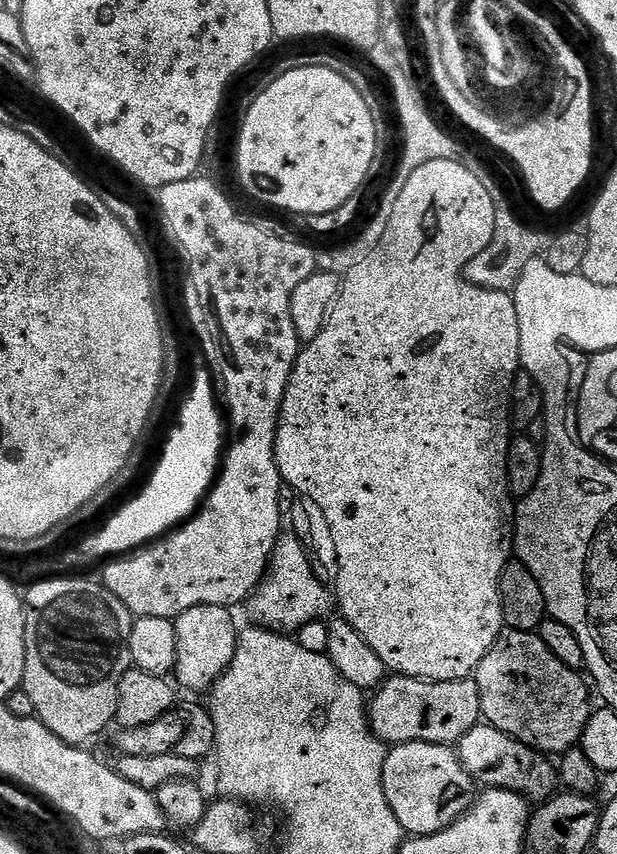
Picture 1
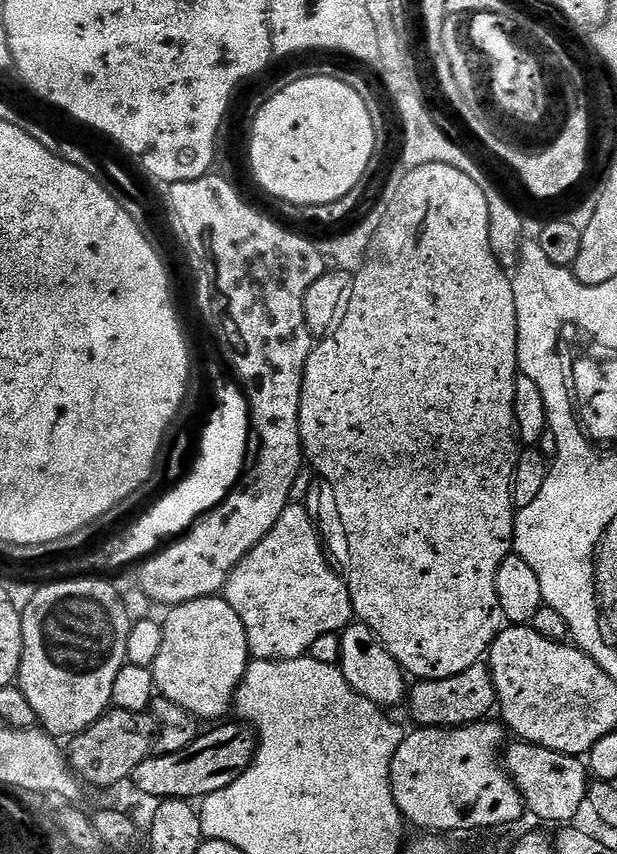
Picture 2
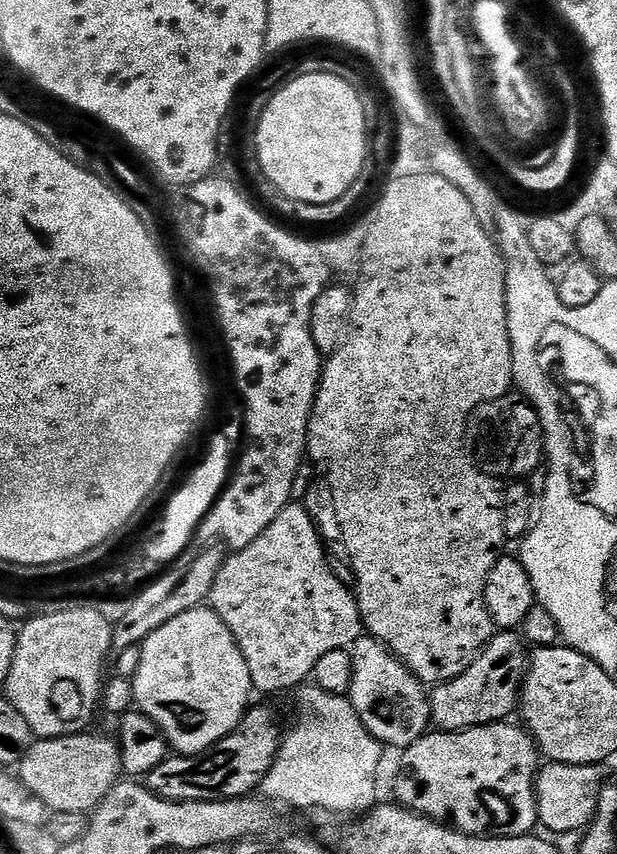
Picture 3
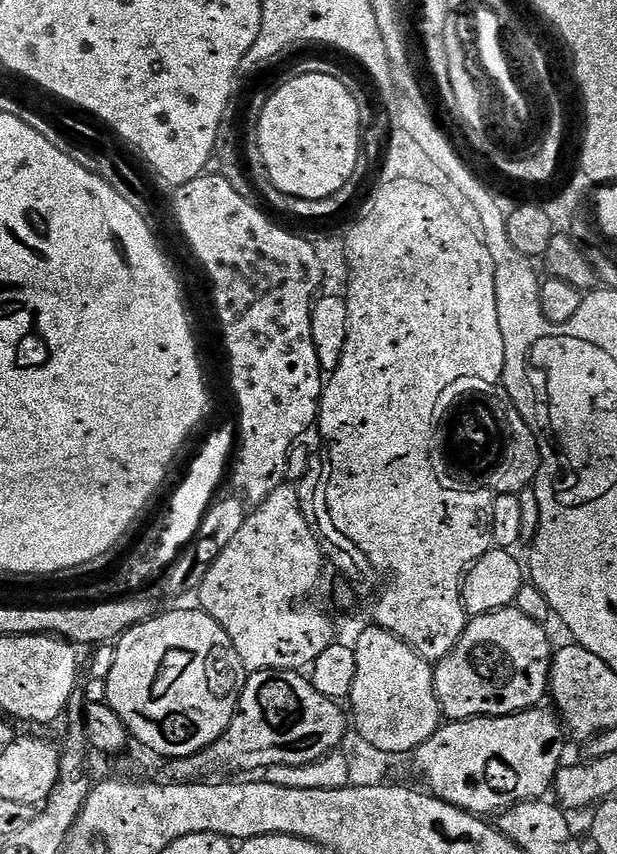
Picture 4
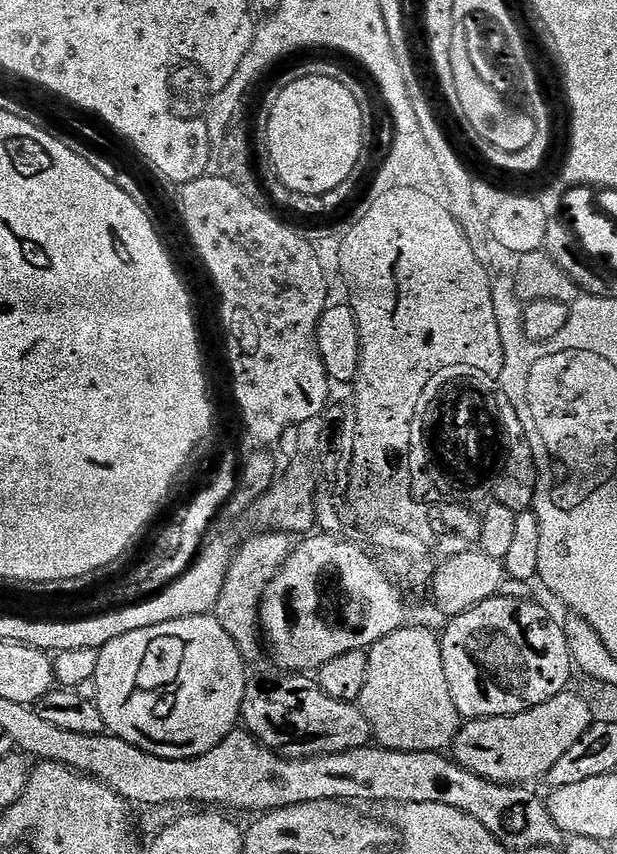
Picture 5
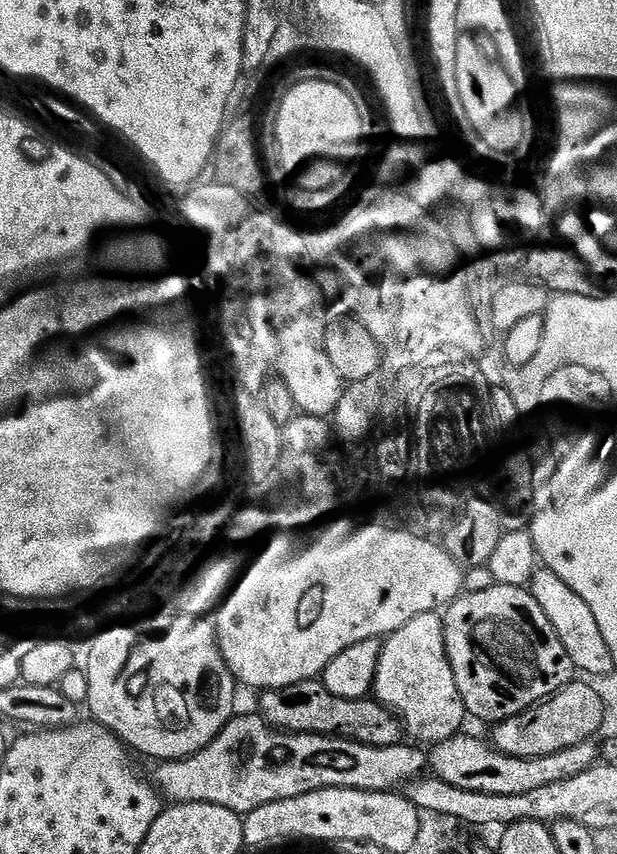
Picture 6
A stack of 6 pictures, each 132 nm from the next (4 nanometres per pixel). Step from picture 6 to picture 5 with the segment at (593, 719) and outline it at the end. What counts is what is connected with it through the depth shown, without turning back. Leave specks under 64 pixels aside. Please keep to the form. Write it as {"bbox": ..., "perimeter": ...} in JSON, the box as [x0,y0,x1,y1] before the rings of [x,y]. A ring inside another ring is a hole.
{"bbox":[450,690,592,786],"perimeter":[[[565,690],[560,692],[550,702],[542,702],[522,714],[513,716],[491,716],[485,720],[470,720],[456,733],[455,740],[450,745],[451,759],[462,765],[466,770],[478,774],[483,780],[493,780],[496,784],[515,784],[517,786],[527,785],[528,780],[536,780],[547,777],[550,766],[574,746],[586,734],[586,730],[592,725],[592,709],[585,697],[578,691]]]}

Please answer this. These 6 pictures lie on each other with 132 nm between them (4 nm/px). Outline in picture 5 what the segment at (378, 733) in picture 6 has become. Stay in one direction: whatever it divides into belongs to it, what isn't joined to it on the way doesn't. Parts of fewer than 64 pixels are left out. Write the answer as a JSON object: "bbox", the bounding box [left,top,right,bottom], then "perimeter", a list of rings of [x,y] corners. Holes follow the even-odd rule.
{"bbox":[242,671,373,760],"perimeter":[[[275,671],[249,679],[242,709],[243,727],[265,748],[290,760],[305,760],[307,756],[353,752],[373,743],[372,727],[366,722],[359,703],[347,704],[330,698],[311,675]]]}

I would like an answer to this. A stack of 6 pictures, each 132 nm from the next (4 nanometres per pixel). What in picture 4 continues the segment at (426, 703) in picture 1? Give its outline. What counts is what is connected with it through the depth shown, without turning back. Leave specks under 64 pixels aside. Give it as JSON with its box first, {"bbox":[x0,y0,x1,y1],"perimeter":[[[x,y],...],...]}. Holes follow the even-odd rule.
{"bbox":[432,606,554,722],"perimeter":[[[513,606],[510,608],[503,608],[497,612],[490,614],[482,614],[481,616],[474,616],[469,619],[466,630],[462,634],[462,638],[454,646],[451,654],[444,657],[435,665],[434,675],[432,678],[432,686],[436,690],[436,697],[440,703],[440,711],[443,719],[448,722],[455,722],[457,720],[473,720],[479,716],[513,716],[516,712],[526,712],[530,708],[535,708],[541,703],[540,700],[549,695],[550,692],[550,677],[552,675],[552,657],[554,655],[554,644],[548,641],[548,628],[538,621],[532,621],[526,614],[522,614]]]}

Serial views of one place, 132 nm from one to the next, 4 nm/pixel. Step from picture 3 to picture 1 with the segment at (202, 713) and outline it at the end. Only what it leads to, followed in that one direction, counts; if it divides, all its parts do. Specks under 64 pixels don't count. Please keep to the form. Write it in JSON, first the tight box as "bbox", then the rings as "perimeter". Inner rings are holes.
{"bbox":[174,606,238,693],"perimeter":[[[194,606],[177,616],[176,627],[176,665],[174,676],[180,679],[181,689],[207,693],[212,685],[230,666],[236,653],[238,627],[233,613],[222,606]]]}

